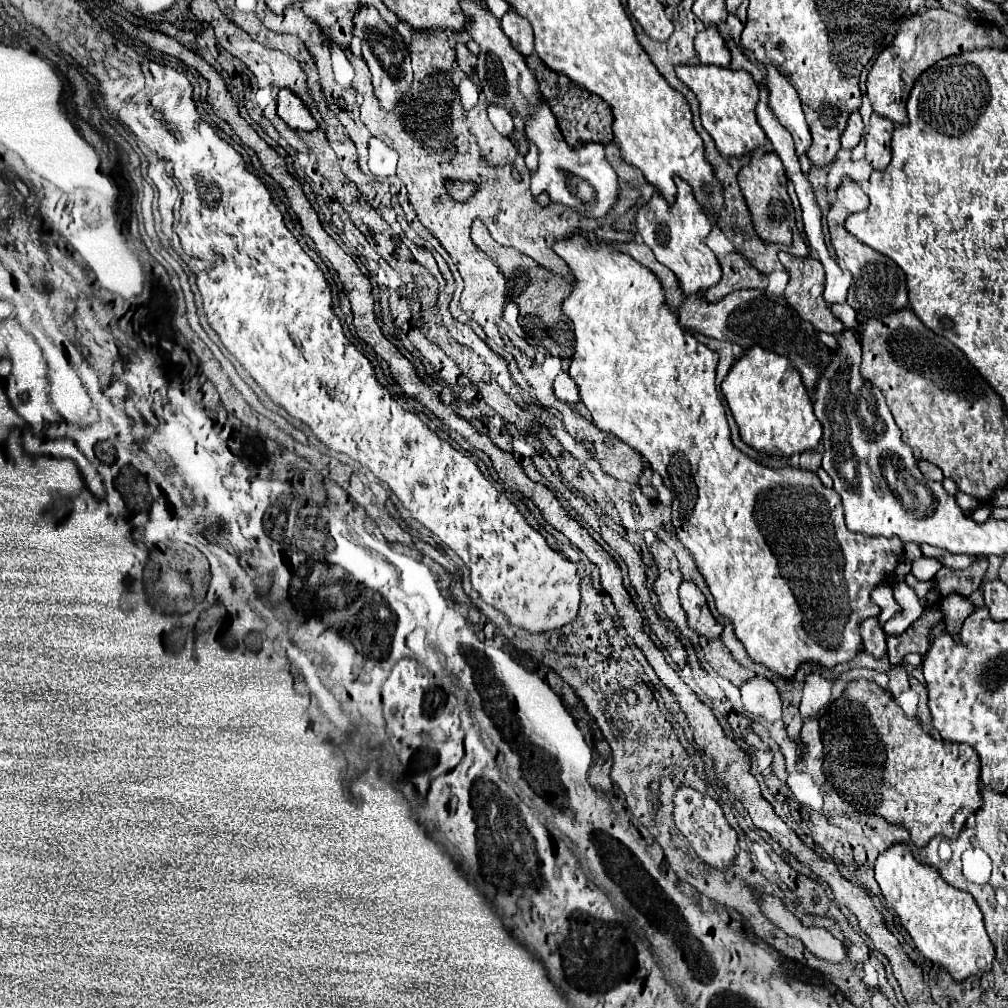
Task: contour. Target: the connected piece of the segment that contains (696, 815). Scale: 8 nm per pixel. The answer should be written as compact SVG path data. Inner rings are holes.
M680 786L674 794L674 810L672 810L672 818L674 818L674 826L686 836L686 840L690 842L690 846L694 848L694 852L712 868L718 870L728 870L734 860L736 860L736 832L730 828L730 824L724 818L724 812L720 808L720 804L710 798L708 794L702 794L694 788L688 786Z

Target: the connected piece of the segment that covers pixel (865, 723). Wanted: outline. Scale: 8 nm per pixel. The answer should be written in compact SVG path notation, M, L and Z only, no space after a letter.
M852 680L848 682L846 690L842 692L840 698L836 698L834 702L830 702L824 710L824 714L820 716L820 736L824 742L824 774L828 778L828 782L834 786L834 790L850 790L848 794L852 794L852 798L860 798L860 806L884 816L890 824L900 824L904 828L910 830L912 840L916 842L916 846L926 846L934 836L946 836L950 840L958 838L958 834L964 828L964 822L968 818L968 814L974 814L980 804L982 804L982 796L980 796L980 762L978 762L978 754L974 754L974 748L966 746L966 744L950 744L944 740L934 740L928 732L922 730L920 722L916 718L910 718L902 712L902 708L898 706L898 702L892 698L890 692L886 692L884 688L880 688L876 682L870 680Z

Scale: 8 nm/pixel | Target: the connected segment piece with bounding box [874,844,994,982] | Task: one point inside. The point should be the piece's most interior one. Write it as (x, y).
(946, 925)

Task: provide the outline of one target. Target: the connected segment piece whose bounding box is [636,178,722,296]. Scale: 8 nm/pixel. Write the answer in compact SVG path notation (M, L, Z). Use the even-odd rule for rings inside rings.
M674 178L674 182L678 186L674 204L666 202L666 198L662 198L658 190L654 190L652 200L640 206L636 214L636 228L644 244L652 248L656 260L676 274L680 288L684 290L686 296L690 296L714 286L720 280L722 270L714 252L706 244L702 244L702 238L708 236L708 232L712 230L710 218L706 216L702 206L698 206L698 200L694 198L690 186L682 178Z

